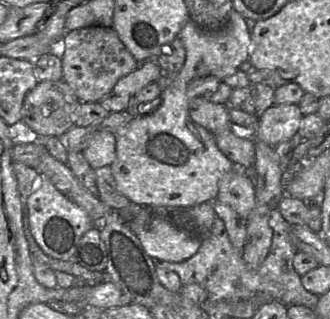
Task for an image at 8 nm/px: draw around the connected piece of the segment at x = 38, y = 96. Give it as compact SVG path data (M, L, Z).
M62 79L38 82L24 99L21 121L40 137L61 137L74 126L74 113L79 102L72 88Z

